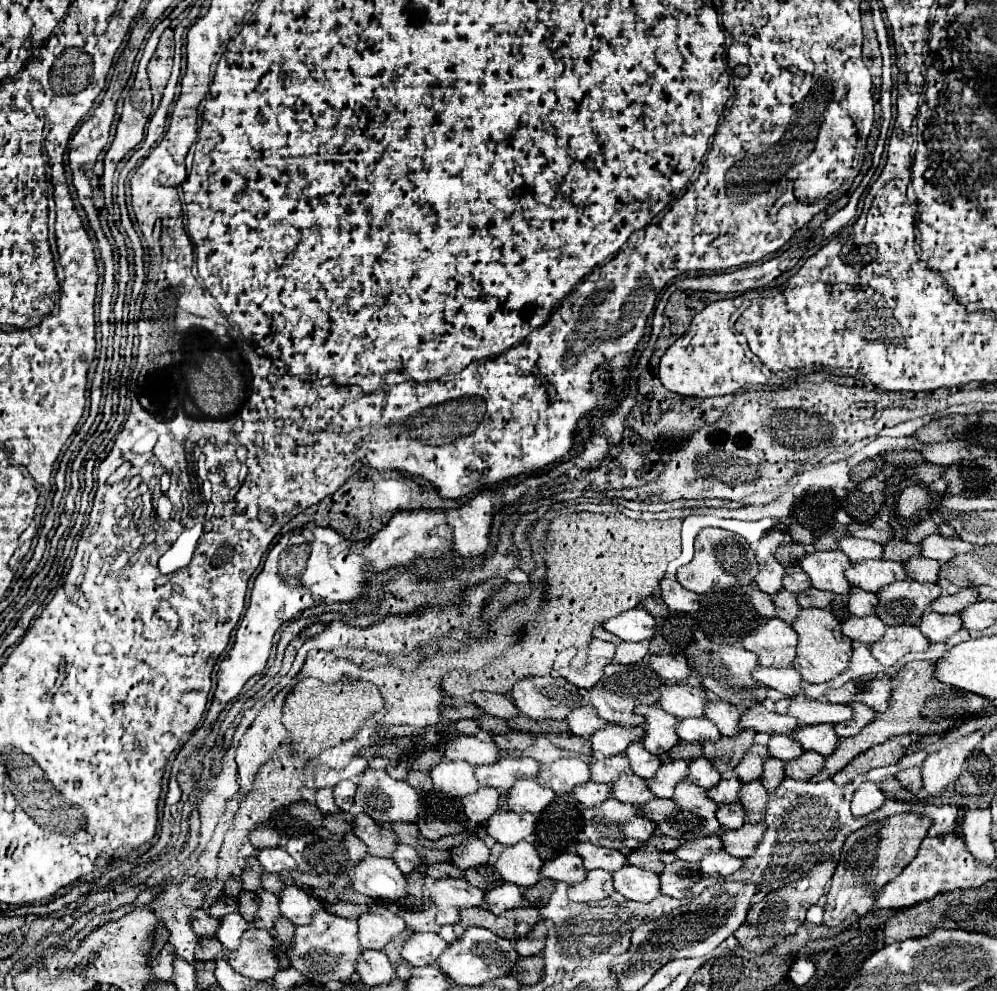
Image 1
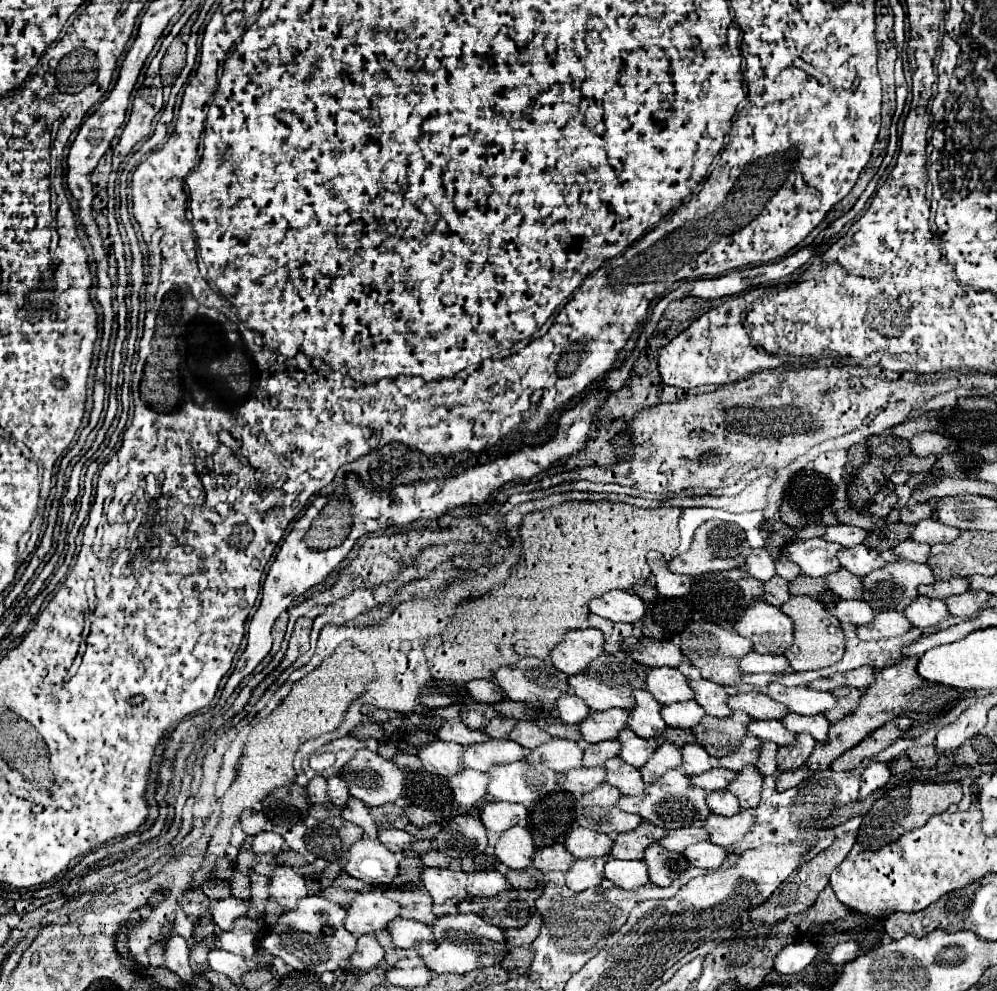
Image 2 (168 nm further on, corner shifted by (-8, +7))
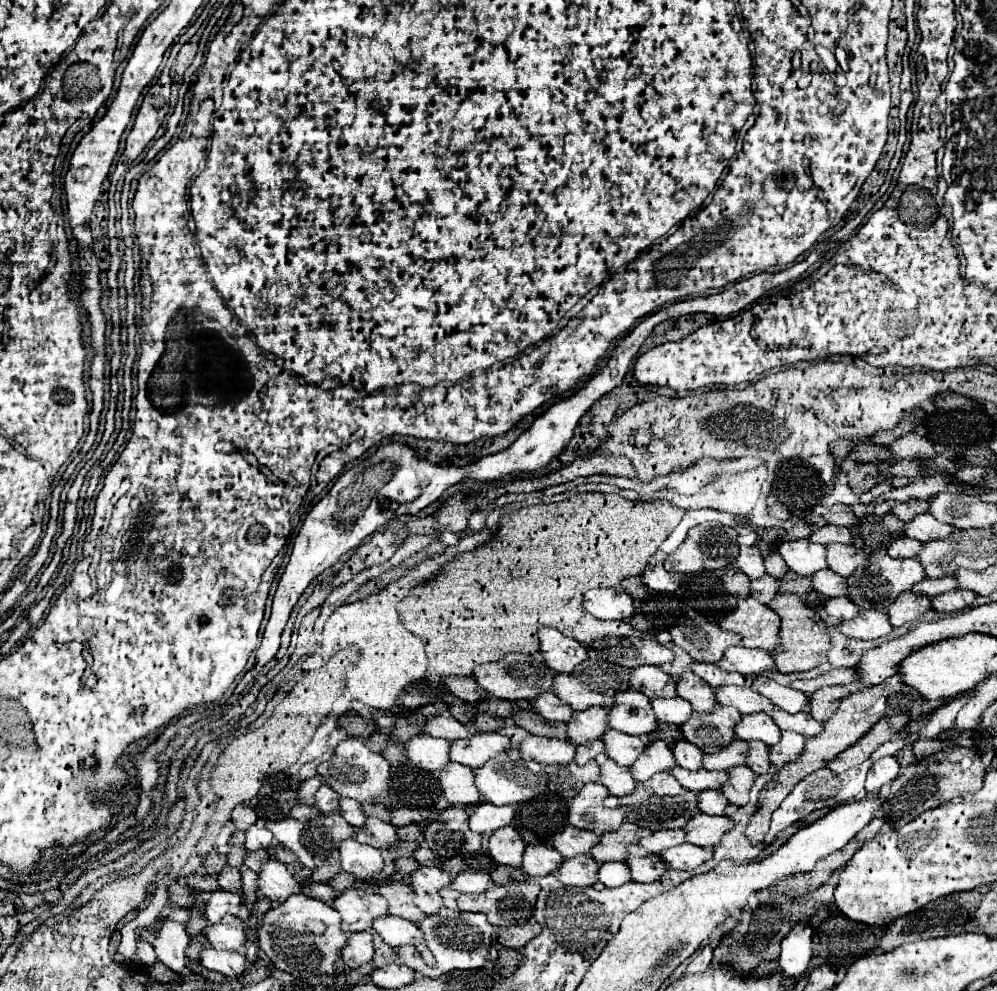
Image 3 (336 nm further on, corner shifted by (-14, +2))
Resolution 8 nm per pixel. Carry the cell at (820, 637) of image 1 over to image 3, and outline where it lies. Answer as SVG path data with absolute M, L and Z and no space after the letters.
M780 594L778 598L774 598L774 602L768 604L774 612L778 612L778 616L782 618L782 650L772 652L774 660L776 660L776 670L790 674L790 672L804 672L804 670L812 670L818 664L822 664L826 660L828 650L832 648L830 642L830 632L828 632L828 624L824 620L820 620L814 610L804 604L798 596L788 596L788 594Z

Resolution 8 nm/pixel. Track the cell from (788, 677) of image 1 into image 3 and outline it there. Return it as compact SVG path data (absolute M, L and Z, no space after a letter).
M732 646L730 650L726 650L726 654L718 666L728 672L758 676L758 674L774 668L774 658L770 656L770 652L764 652L764 650Z

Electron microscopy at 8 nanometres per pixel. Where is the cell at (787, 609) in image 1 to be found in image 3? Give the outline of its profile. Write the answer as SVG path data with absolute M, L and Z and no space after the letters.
M764 576L764 578L760 578L760 580L752 580L752 596L756 598L756 600L760 600L762 604L768 604L772 598L776 598L778 594L780 594L780 590L778 590L778 578L774 578L774 576Z

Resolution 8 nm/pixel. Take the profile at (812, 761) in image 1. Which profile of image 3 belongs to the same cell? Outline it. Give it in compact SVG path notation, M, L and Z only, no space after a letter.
M782 732L778 746L770 748L770 762L776 768L784 768L784 766L792 764L804 752L804 744L806 744L806 738L802 734Z

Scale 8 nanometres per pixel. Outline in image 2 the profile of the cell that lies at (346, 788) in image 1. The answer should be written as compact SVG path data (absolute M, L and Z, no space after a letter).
M328 777L328 799L332 805L342 807L348 799L348 787L340 777Z

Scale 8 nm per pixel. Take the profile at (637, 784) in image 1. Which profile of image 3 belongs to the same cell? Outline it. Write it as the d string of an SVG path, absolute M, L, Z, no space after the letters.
M610 758L600 768L602 768L600 782L610 790L612 796L632 794L632 790L636 788L636 780L634 780L630 768L622 768Z

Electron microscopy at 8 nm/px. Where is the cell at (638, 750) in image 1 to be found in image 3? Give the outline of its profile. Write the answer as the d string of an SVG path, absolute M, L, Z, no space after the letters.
M608 730L602 736L604 744L606 744L606 754L620 766L632 766L636 762L636 758L646 750L646 746L650 744L648 738L638 738L638 736L628 736L622 734L618 730Z

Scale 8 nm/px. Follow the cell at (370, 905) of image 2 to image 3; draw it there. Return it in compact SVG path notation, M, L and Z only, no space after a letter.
M350 888L342 892L332 904L342 916L342 930L346 934L372 932L372 922L388 914L388 902L366 888Z

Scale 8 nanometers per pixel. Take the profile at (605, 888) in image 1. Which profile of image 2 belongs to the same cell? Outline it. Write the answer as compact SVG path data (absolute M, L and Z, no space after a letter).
M576 859L572 863L572 869L564 873L566 885L572 891L584 891L590 887L598 887L604 879L604 859Z

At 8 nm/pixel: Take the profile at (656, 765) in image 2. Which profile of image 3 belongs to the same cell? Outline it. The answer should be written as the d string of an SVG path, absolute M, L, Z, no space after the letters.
M656 740L642 752L642 758L638 758L638 762L634 762L630 770L634 772L634 778L638 782L646 782L652 774L670 772L674 766L676 766L676 758L668 748L668 744Z

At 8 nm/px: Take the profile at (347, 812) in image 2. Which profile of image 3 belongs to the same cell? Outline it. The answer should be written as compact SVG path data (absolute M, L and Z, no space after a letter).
M340 798L340 814L354 828L362 828L366 824L366 814L362 812L360 804L352 798Z

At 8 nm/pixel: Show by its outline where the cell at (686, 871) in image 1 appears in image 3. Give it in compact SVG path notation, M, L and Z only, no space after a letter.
M630 846L626 864L630 866L632 878L636 882L648 882L648 884L658 882L660 876L668 870L668 864L658 854L650 854L642 846Z

